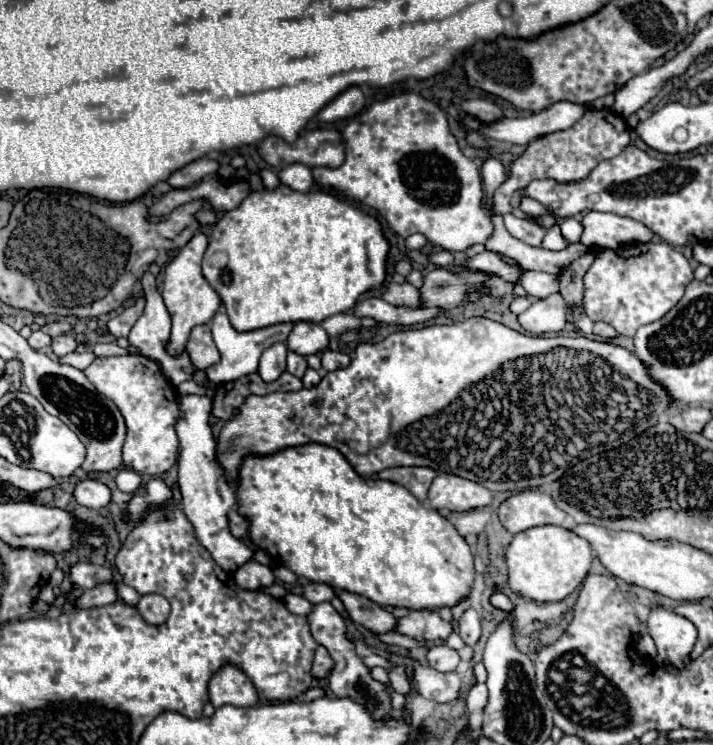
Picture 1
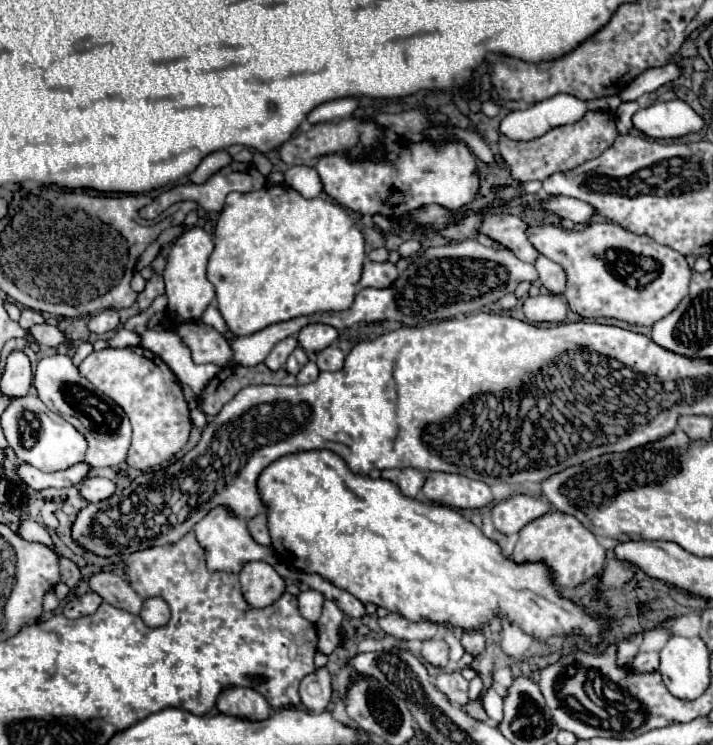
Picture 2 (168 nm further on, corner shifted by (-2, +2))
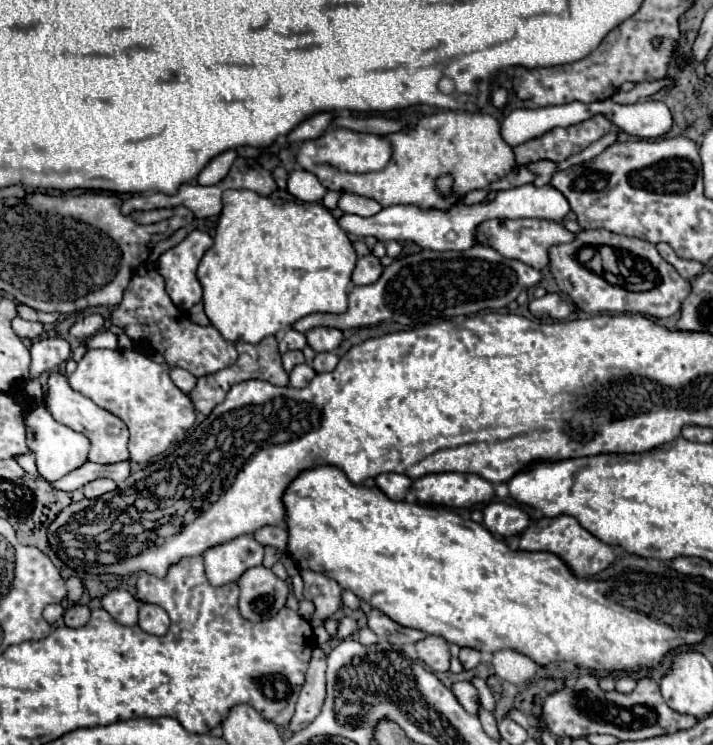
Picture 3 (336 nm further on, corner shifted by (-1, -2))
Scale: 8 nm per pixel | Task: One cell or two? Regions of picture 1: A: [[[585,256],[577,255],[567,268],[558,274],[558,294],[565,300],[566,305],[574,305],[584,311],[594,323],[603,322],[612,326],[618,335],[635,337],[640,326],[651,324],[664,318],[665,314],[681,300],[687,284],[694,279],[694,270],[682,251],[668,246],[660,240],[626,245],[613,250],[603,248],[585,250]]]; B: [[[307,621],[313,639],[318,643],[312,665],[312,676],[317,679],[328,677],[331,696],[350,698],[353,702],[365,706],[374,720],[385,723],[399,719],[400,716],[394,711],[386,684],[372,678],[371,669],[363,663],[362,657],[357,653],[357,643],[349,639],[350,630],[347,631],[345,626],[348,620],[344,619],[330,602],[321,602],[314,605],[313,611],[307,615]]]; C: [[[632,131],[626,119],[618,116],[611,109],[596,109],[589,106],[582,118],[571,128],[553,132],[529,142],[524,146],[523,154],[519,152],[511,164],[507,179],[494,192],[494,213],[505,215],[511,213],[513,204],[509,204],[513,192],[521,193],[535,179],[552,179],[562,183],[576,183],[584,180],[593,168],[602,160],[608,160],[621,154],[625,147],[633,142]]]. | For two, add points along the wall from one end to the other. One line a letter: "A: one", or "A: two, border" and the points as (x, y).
A: two, border (594, 250), (595, 258), (582, 279), (582, 308)
B: two, border (318, 645), (321, 644), (326, 649), (333, 663), (328, 676)
C: one

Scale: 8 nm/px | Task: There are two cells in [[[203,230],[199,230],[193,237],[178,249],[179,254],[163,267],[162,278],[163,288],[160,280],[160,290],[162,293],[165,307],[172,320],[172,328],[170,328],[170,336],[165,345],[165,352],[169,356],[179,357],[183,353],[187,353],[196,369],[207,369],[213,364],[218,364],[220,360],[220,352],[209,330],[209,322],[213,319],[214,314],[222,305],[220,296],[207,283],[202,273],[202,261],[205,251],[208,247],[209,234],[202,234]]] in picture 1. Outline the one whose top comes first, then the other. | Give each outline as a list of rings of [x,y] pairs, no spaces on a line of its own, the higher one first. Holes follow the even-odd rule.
[[[199,230],[198,233],[195,233],[183,248],[178,249],[179,254],[170,259],[162,269],[162,278],[165,275],[165,280],[163,280],[163,288],[160,280],[160,290],[172,320],[165,352],[172,357],[179,357],[185,353],[192,328],[208,324],[219,309],[219,305],[222,305],[220,296],[203,277],[202,261],[208,247],[209,234],[207,232],[202,234],[202,232],[203,230]]]
[[[209,323],[195,326],[191,330],[185,352],[196,369],[207,369],[219,363],[220,352],[211,334]]]

